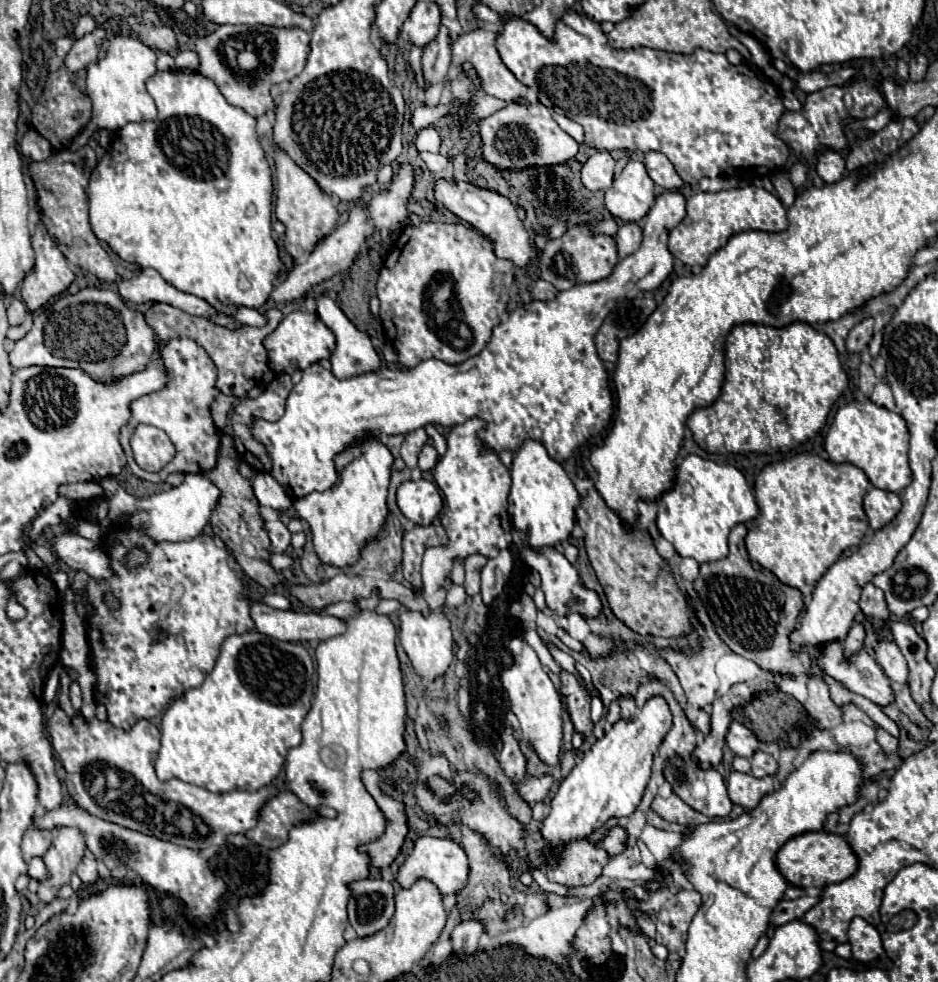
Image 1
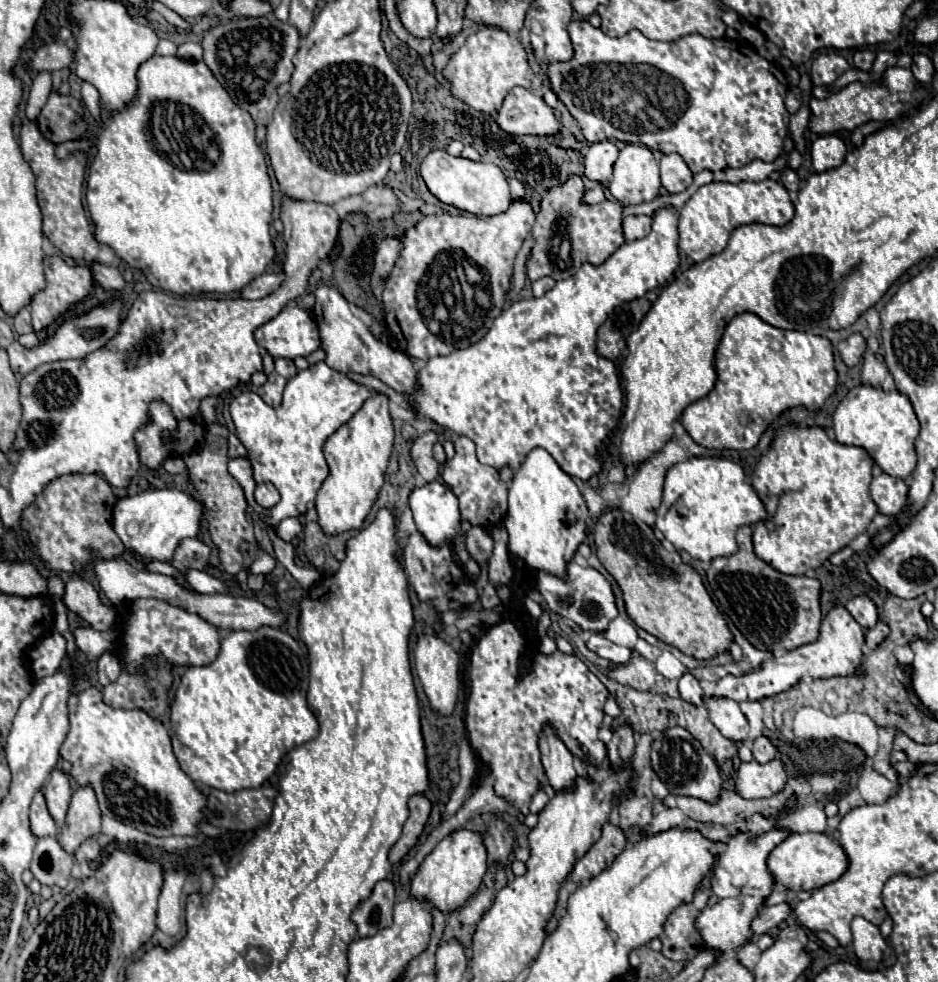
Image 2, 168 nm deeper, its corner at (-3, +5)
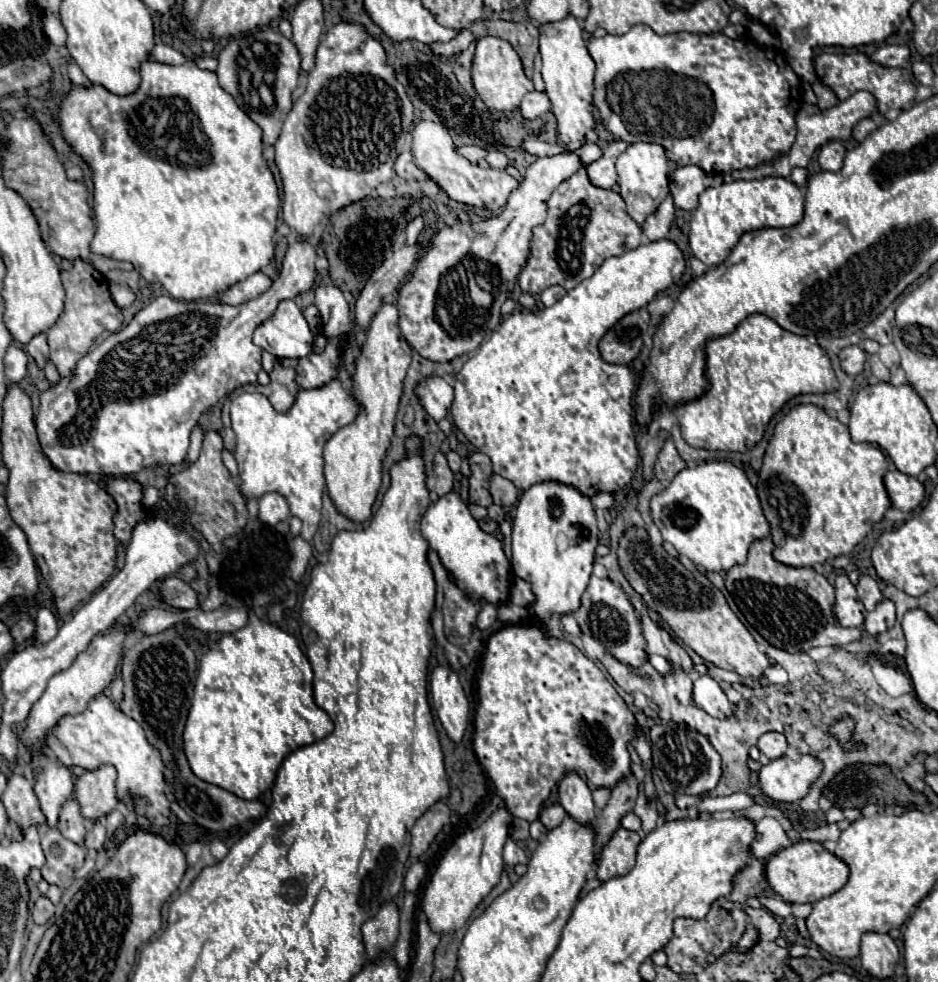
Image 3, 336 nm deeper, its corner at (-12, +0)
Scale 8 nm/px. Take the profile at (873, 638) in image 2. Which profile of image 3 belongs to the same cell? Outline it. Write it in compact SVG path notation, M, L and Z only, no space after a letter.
M883 599L883 603L879 603L879 607L871 613L867 613L865 617L865 629L871 637L877 637L885 631L889 631L895 623L895 607L891 601Z

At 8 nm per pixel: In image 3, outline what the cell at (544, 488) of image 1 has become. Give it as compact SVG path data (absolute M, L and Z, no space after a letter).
M559 481L535 483L517 501L513 521L513 573L533 585L537 601L529 611L541 621L553 613L573 613L589 585L597 547L597 519L589 497Z

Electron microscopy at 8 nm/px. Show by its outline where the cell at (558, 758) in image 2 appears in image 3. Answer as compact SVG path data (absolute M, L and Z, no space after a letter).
M567 771L559 783L559 803L565 807L567 815L571 815L579 823L591 823L595 819L595 805L591 799L591 789L583 777L575 771Z

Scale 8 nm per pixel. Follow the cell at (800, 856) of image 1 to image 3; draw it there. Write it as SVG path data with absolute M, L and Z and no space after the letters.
M799 841L779 851L765 867L771 891L781 895L787 903L815 903L839 891L849 879L849 867L817 841Z

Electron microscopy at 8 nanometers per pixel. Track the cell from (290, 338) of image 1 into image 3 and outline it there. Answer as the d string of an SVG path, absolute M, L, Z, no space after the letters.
M287 299L279 303L271 319L255 329L253 343L275 357L299 359L313 353L315 333L309 329L295 301Z

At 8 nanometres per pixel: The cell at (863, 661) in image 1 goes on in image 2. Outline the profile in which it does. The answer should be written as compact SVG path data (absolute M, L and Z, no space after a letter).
M834 604L834 608L824 616L820 638L814 644L800 646L792 652L778 652L774 658L764 662L760 670L744 674L744 676L724 676L716 682L716 696L726 696L736 702L744 700L760 700L764 696L780 694L794 686L802 678L830 678L830 676L844 676L854 674L860 658L862 658L862 644L864 644L864 632L858 622L850 616L850 612L842 604Z

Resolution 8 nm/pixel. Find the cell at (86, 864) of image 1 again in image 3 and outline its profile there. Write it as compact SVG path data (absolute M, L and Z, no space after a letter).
M101 821L87 825L87 837L85 837L85 843L83 843L87 849L95 849L95 851L103 849L105 839L107 839L107 835L105 835L105 827L103 827Z

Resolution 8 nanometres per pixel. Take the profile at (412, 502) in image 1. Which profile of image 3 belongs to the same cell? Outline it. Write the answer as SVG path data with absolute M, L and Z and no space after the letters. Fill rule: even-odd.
M447 493L437 499L437 503L431 503L421 519L421 533L427 539L429 547L439 553L441 563L475 595L475 599L483 599L487 603L505 603L509 601L509 589L513 575L509 569L509 561L503 553L503 545L499 539L495 539L489 533L483 533L473 519L473 515L467 509L467 503L457 493ZM501 581L501 589L499 589Z

